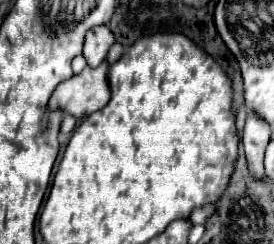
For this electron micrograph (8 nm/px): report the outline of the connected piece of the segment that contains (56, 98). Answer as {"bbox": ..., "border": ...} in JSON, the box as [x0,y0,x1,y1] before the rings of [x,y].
{"bbox":[50,60,110,118],"border":[[[104,60],[100,66],[86,66],[80,74],[64,80],[56,88],[50,106],[62,108],[64,114],[74,114],[76,118],[90,116],[92,112],[104,108],[110,98],[108,68],[110,64],[108,60]]]}

